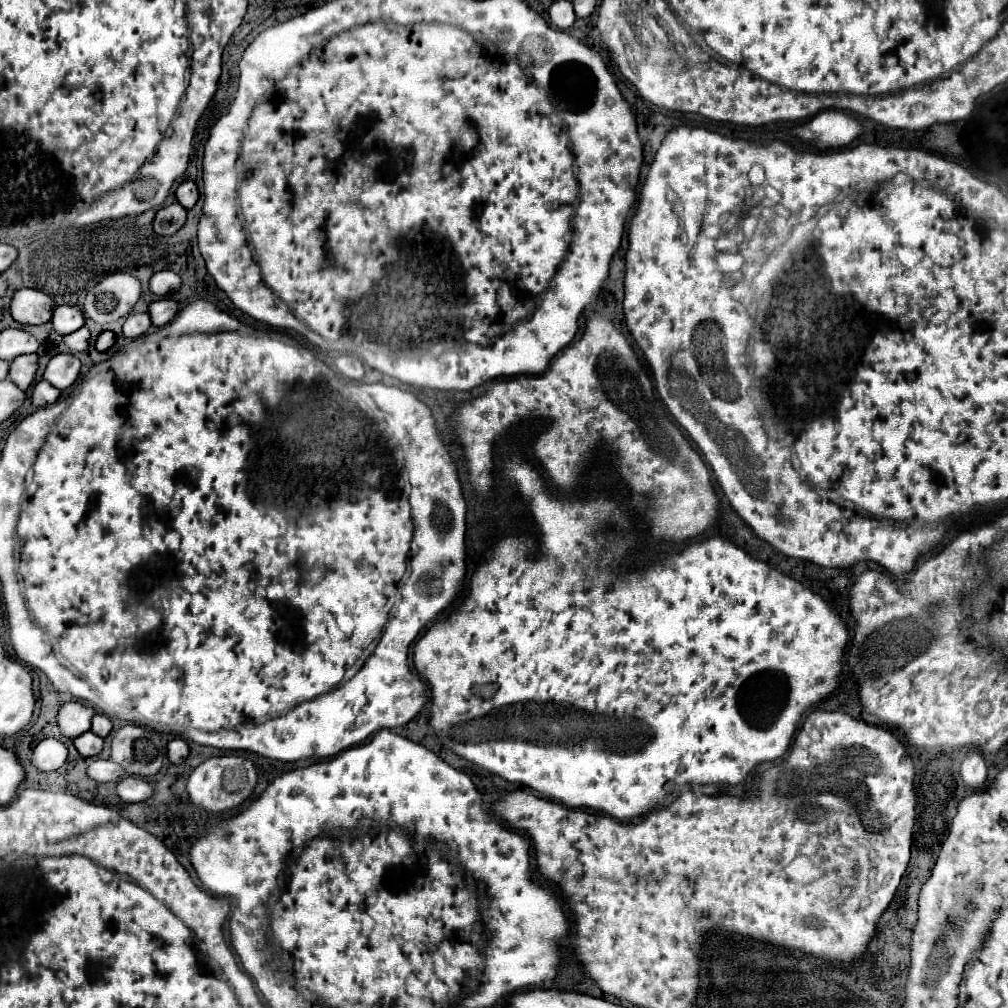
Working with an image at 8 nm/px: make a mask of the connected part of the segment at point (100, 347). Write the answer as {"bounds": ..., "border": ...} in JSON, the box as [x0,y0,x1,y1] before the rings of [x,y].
{"bounds":[97,331,115,351],"border":[[[103,331],[99,337],[97,337],[97,351],[107,351],[111,345],[115,343],[115,333],[113,331]]]}

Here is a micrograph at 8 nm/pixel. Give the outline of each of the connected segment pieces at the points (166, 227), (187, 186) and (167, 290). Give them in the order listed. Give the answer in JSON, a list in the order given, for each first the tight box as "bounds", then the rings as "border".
[{"bounds":[153,203,187,235],"border":[[[173,203],[169,207],[163,207],[155,215],[153,231],[157,235],[173,235],[173,233],[177,233],[183,227],[185,217],[187,217],[187,211],[179,203]]]},{"bounds":[175,181,199,209],"border":[[[183,181],[183,183],[177,187],[175,195],[177,195],[177,201],[179,201],[185,209],[193,209],[193,205],[195,205],[197,199],[199,199],[197,185],[195,185],[193,181]]]},{"bounds":[149,269,181,297],"border":[[[169,269],[157,271],[149,281],[149,289],[159,297],[167,297],[167,295],[175,293],[179,287],[181,287],[181,277]]]}]

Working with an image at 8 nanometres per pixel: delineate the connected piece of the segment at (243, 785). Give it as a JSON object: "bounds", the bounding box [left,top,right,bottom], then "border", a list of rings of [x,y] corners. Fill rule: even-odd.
{"bounds":[187,755,257,815],"border":[[[221,755],[221,757],[209,757],[189,775],[187,795],[195,807],[219,815],[225,811],[235,811],[241,805],[245,805],[251,799],[255,785],[257,785],[257,771],[249,759],[237,755]]]}

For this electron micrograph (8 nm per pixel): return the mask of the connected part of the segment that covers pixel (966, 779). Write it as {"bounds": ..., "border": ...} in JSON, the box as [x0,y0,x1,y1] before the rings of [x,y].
{"bounds":[961,751,987,789],"border":[[[971,751],[963,765],[961,765],[961,777],[963,777],[963,783],[971,789],[983,789],[985,781],[987,781],[987,767],[985,767],[985,759],[981,753],[977,751]]]}

